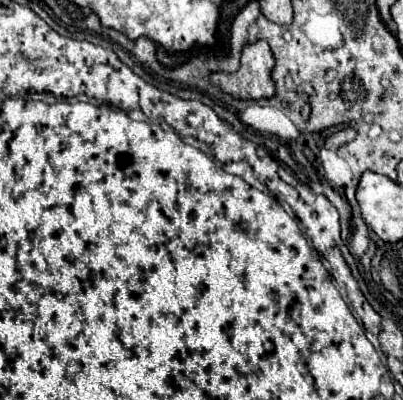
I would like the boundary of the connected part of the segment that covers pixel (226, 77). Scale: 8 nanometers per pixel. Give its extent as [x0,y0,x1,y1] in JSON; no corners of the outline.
[210,39,276,99]

